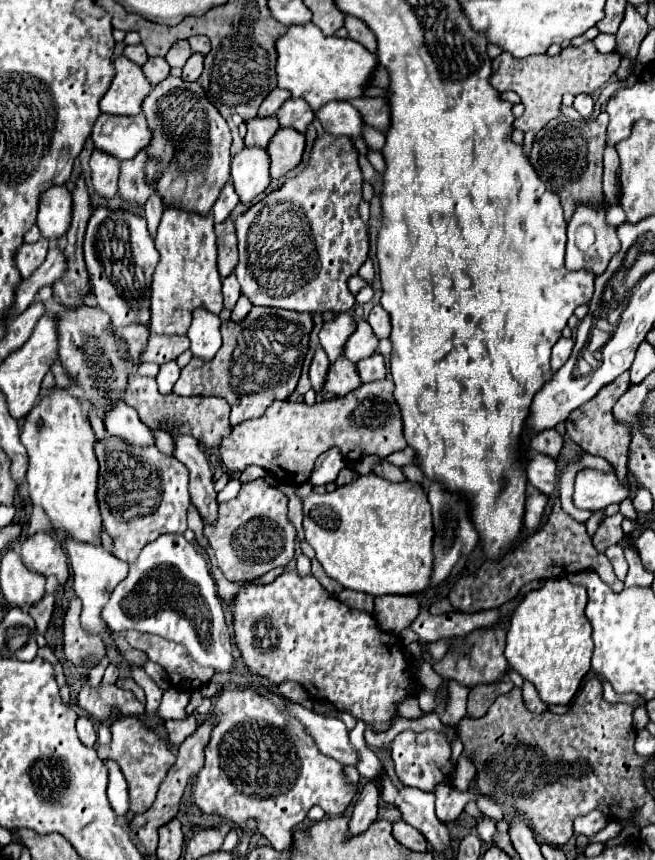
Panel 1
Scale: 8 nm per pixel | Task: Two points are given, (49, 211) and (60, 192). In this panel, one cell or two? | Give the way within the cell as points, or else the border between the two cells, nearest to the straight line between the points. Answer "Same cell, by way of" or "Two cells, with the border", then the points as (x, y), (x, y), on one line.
Same cell, by way of (50, 212)

